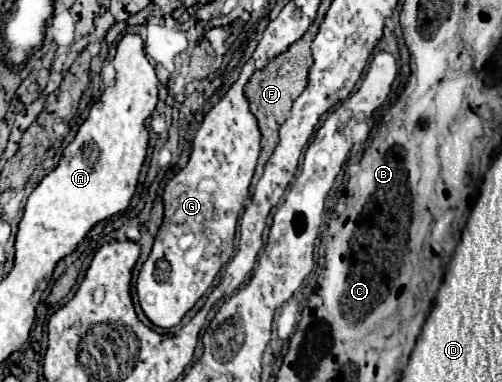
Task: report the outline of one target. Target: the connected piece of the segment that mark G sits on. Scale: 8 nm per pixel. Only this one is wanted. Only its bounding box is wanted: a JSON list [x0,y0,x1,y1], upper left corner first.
[138,66,262,328]

